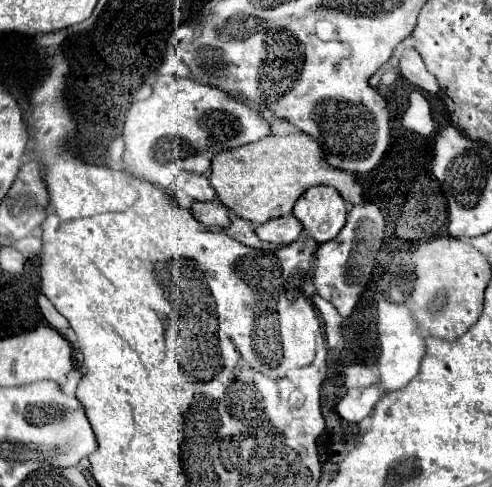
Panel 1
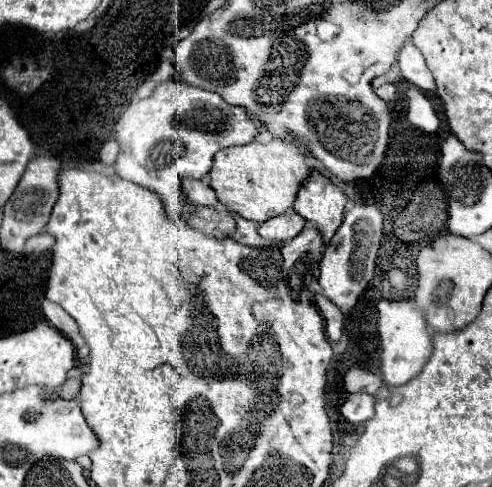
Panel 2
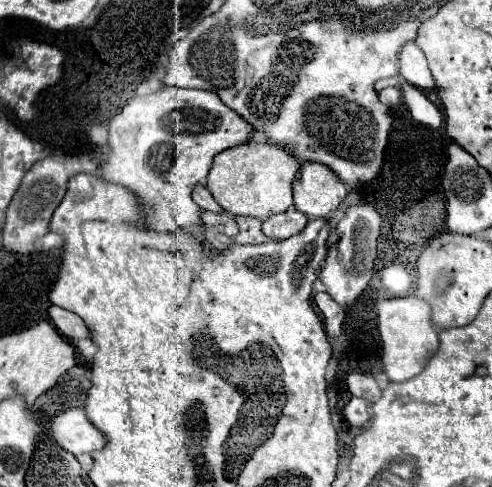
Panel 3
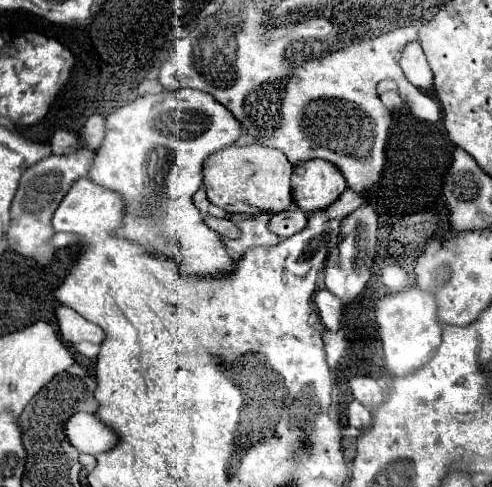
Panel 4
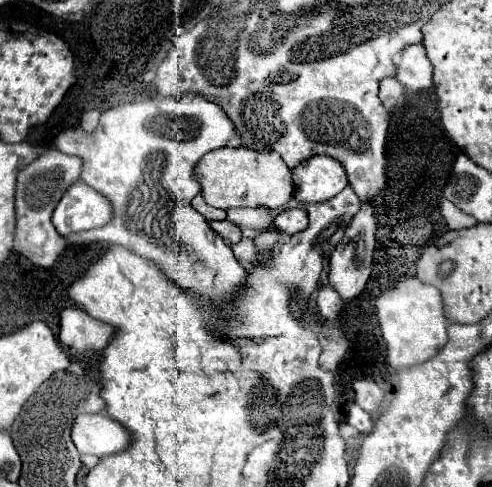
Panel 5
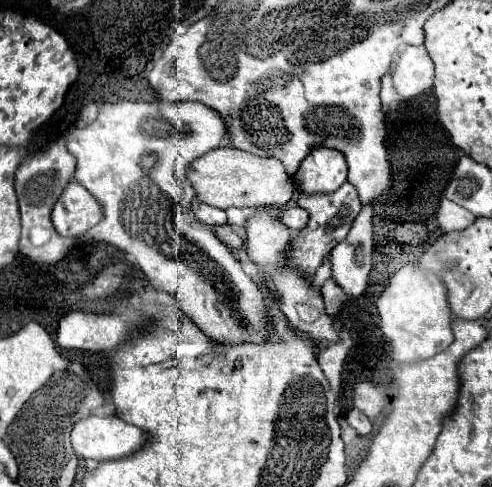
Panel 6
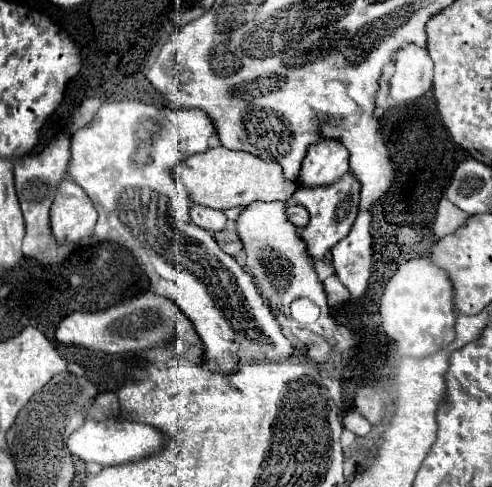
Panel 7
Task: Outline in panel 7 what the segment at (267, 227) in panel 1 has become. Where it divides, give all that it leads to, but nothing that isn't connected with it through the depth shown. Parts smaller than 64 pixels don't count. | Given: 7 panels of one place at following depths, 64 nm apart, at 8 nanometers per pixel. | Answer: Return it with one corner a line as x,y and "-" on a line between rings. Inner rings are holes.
288,206
288,218
292,220
292,224
296,224
298,228
304,228
308,224
308,210
304,206

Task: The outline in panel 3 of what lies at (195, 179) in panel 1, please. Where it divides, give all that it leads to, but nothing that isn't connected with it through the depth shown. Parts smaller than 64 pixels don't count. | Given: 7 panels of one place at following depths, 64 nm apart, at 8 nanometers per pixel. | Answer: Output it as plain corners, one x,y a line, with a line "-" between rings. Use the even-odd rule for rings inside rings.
198,184
198,186
194,188
192,200
200,206
200,210
210,210
210,212
218,212
218,214
222,212
222,208
212,200
212,194
208,192
208,188
202,186
202,184

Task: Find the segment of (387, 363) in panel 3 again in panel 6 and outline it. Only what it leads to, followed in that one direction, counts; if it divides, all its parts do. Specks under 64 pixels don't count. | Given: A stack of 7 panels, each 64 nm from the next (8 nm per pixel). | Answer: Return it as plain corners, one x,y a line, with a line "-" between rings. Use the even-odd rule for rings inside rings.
408,264
392,274
376,306
380,314
380,330
386,338
390,338
392,358
396,362
420,362
432,358
446,350
454,340
452,312
442,280
430,272
424,272
416,264

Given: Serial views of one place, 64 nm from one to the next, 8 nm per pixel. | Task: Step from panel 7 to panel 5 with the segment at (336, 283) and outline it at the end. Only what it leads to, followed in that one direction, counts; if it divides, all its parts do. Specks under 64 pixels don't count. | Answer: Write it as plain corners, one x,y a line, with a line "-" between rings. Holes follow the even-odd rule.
324,284
320,290
318,290
318,300
316,300
318,308
320,308
320,314
324,316
324,320
336,320
338,318
338,312
342,308
342,298
340,294
330,286
330,284

